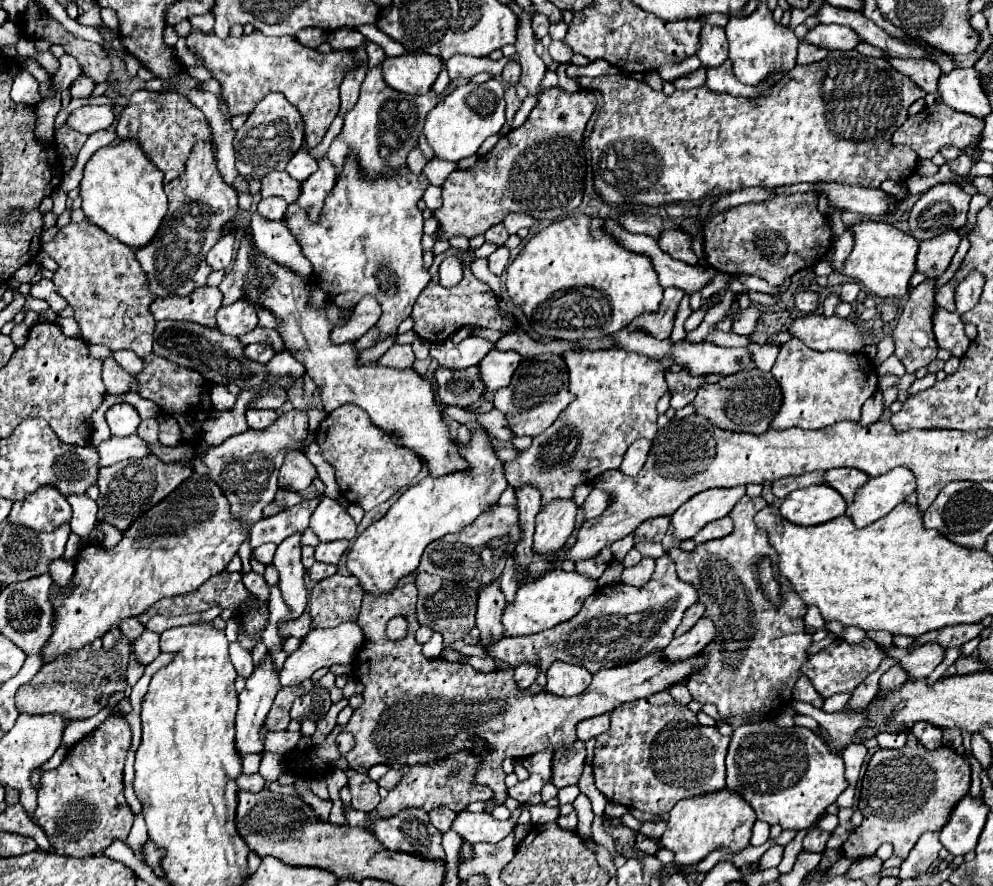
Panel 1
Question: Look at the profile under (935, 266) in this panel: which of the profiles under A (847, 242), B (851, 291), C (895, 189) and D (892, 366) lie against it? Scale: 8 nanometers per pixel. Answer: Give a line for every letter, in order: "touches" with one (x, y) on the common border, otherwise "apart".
A: apart
B: apart
C: apart
D: apart

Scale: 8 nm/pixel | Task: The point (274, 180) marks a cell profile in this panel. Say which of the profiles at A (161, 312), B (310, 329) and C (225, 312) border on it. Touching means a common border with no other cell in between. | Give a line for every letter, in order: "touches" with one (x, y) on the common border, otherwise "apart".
A: apart
B: apart
C: apart

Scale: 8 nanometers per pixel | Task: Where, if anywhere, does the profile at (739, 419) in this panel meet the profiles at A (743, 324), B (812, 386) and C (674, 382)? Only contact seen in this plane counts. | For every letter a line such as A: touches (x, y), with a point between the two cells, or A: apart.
A: apart
B: touches (782, 397)
C: touches (696, 392)

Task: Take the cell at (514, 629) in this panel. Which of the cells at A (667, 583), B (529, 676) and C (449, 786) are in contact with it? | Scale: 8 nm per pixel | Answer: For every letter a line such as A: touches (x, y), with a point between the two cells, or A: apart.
A: touches (557, 624)
B: apart
C: apart

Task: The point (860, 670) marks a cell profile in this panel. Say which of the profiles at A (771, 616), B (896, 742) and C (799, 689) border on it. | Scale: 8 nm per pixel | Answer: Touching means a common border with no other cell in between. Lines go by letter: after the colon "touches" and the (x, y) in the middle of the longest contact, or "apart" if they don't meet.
A: touches (803, 664)
B: apart
C: touches (813, 687)

